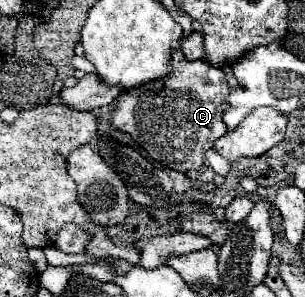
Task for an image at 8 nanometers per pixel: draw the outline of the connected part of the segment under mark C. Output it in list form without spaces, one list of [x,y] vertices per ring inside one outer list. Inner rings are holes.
[[[181,50],[173,52],[173,74],[121,94],[111,124],[127,134],[153,158],[165,166],[189,172],[203,166],[207,150],[227,132],[223,114],[227,110],[229,84],[223,70],[205,60],[187,60]]]

